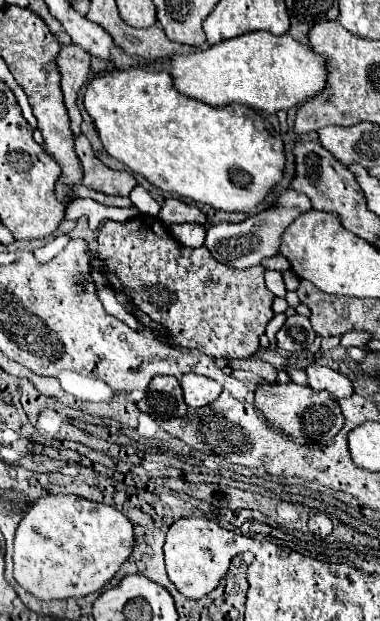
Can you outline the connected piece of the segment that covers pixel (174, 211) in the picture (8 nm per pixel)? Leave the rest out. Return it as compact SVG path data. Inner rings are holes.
M166 199L160 213L158 213L158 219L166 227L176 225L176 223L198 223L198 225L206 223L206 217L202 215L202 211L198 207L186 205L178 199Z

